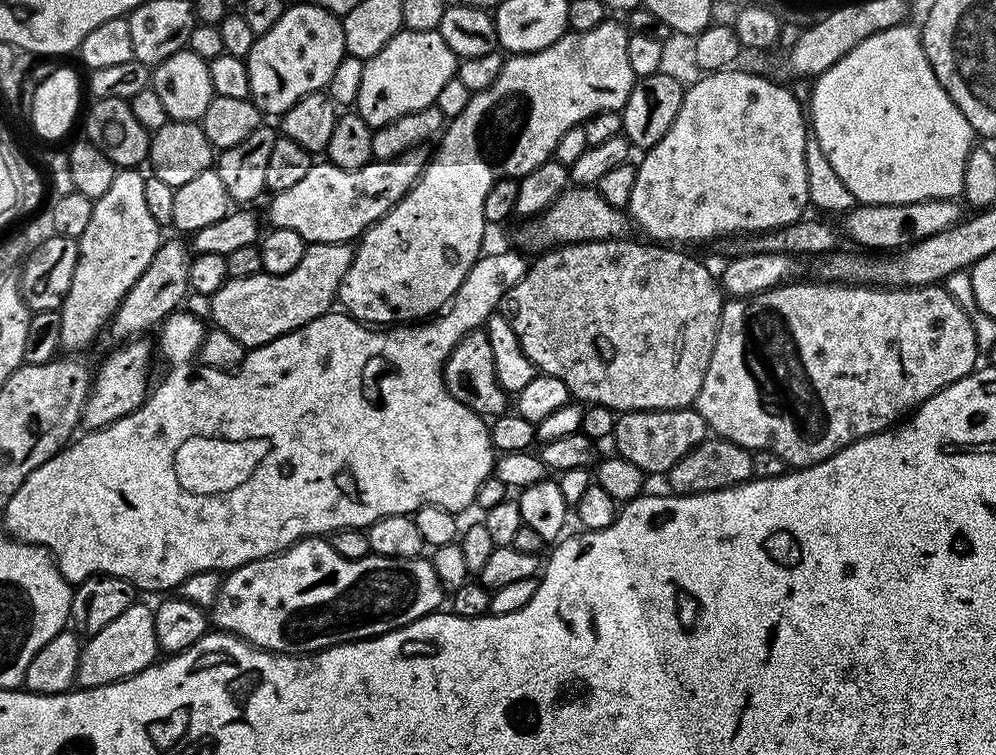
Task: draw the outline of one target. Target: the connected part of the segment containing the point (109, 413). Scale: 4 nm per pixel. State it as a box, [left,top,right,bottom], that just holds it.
[80,338,154,430]

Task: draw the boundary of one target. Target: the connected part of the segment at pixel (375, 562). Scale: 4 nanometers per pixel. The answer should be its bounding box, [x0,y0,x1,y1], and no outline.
[210,538,446,656]

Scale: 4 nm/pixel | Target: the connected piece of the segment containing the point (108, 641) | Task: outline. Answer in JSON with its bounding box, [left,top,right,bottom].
[76,602,160,689]

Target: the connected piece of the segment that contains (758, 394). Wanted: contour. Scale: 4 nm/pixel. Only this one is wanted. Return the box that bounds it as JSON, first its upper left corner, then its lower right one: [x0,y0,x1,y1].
[694,282,978,470]

